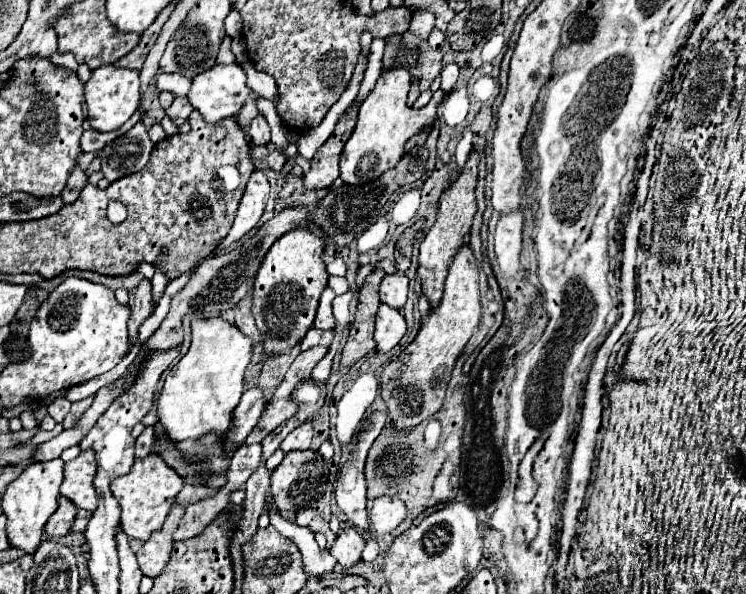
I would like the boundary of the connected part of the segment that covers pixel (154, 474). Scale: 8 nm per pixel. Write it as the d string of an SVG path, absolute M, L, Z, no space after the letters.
M149 453L143 459L135 459L131 471L123 477L117 477L111 483L111 493L117 497L117 501L121 505L121 529L129 537L147 541L153 531L159 531L163 527L163 521L169 515L183 483L185 481L179 479L177 471L171 471L171 467L167 467L167 463L163 463L161 455Z

